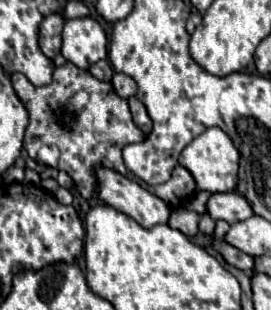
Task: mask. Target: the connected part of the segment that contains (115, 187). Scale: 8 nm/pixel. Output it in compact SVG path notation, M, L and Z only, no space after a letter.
M104 166L96 168L96 196L104 204L134 218L144 228L166 224L170 218L170 208L158 196Z

